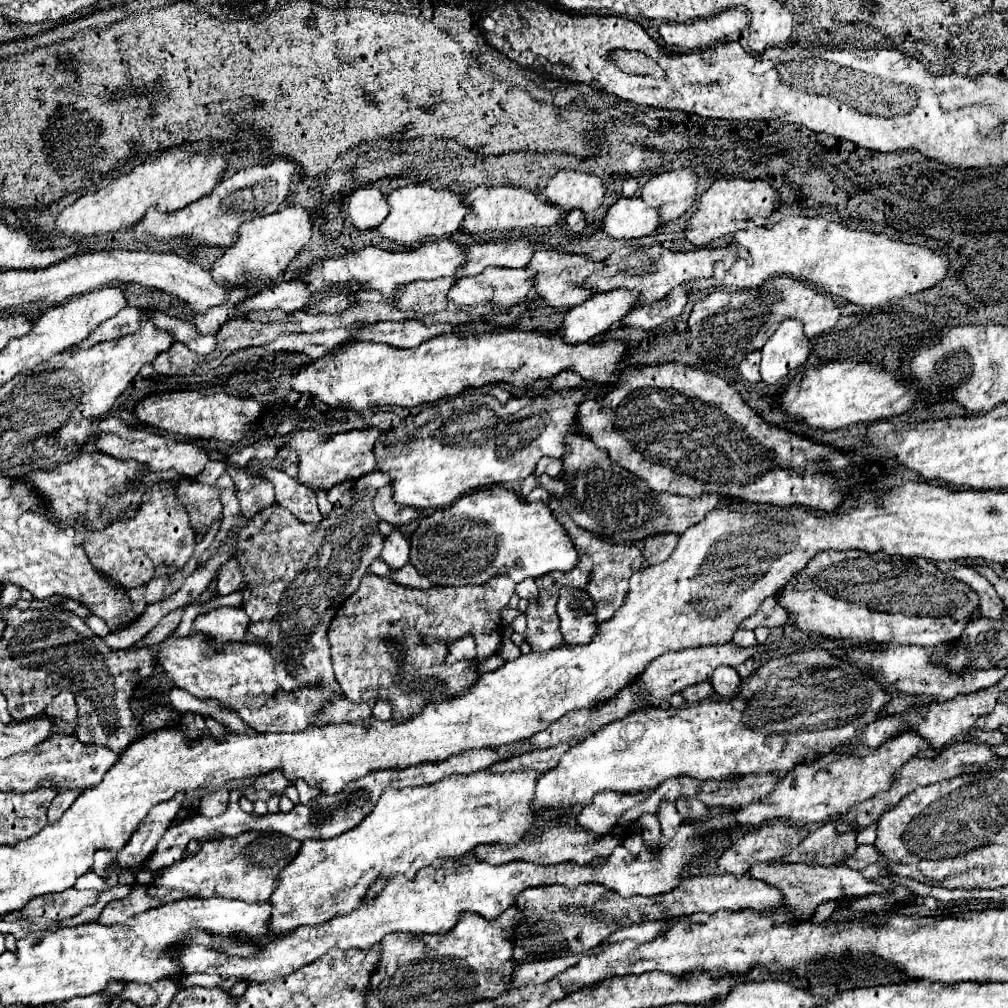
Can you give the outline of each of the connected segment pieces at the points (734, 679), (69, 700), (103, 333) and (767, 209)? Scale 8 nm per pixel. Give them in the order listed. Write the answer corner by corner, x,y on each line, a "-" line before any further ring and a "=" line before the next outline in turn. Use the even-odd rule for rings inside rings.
719,666
715,672
713,672
713,678
711,678
711,686
715,690
717,696
735,696
739,692
739,684
741,684
741,678
739,674
735,672
735,668
727,668
727,666
=
63,690
55,696
55,700
47,706
47,716
59,716
59,720
71,720
75,722
77,706
75,706
75,694
71,690
=
123,308
123,312
119,312
117,316
113,316
111,320
105,320
95,332
91,332
91,336
87,336
87,340
83,340
83,344
77,344
79,348
89,348
91,344
103,342
103,340
113,340
113,338
121,338
127,334
133,334
139,330
141,324
141,310
139,308
=
719,178
711,184
709,190
705,190
701,194
697,208
693,210
691,218
685,224
685,238
693,246
703,248
717,238
723,238
727,234
733,234
735,230
745,228
745,224
743,224
745,220
753,220
757,226
765,226
767,224
765,218
775,210
777,202
779,202
777,190
765,180
743,180
743,178
725,180
725,178

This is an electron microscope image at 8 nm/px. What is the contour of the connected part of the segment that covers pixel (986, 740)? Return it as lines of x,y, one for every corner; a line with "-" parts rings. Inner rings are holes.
991,730
991,732
973,732
971,738
983,742
983,744
991,744
991,746
993,746
993,744
1005,744
1005,742
1007,742
1007,738
1005,738
999,730

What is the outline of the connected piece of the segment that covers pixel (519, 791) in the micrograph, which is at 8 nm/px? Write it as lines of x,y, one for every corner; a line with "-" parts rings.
479,770
473,774
455,774
447,776
429,786
415,786
403,790
387,790
375,804
371,816
365,816
361,824
357,824
351,832
337,836
335,840
325,842
303,842
297,856
283,868
275,880
275,892
269,898
271,904
271,920
269,930
271,936
285,936
287,932
297,930
299,926
319,926
335,916
351,914
365,898
367,890
377,880
391,880
397,874
407,878
415,876
415,872
431,860
439,858
459,858
467,854
477,844
515,844
535,822
535,812
531,812
531,798
535,792
537,772
527,774
491,774
487,770

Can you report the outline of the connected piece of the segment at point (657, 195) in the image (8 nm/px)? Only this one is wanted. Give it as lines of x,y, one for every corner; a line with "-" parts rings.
691,168
659,174
641,188
641,200
657,210
661,226
675,220
695,202
697,174

